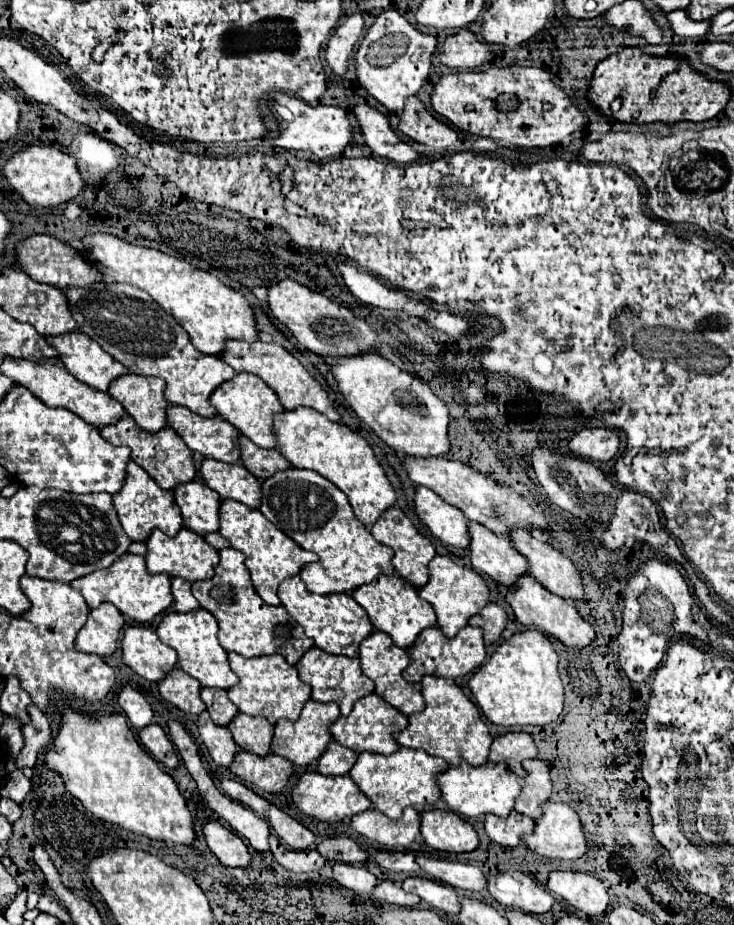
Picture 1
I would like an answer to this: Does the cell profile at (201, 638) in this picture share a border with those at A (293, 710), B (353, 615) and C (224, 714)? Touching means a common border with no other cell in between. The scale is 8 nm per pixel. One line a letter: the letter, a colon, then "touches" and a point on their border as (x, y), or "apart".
A: touches (233, 671)
B: apart
C: touches (215, 688)

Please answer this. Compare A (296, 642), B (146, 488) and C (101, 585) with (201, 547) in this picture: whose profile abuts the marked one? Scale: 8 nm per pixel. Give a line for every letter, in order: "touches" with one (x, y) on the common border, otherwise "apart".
A: touches (214, 570)
B: touches (164, 533)
C: touches (155, 573)

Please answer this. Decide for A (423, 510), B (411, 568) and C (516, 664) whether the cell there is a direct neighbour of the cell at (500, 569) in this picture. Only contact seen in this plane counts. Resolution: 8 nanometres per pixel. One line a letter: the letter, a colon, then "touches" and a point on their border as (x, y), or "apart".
A: touches (469, 535)
B: apart
C: apart

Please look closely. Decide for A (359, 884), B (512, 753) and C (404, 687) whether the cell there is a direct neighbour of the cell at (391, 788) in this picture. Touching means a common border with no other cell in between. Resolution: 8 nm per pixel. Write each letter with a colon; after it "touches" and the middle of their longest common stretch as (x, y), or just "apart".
A: apart
B: apart
C: apart

